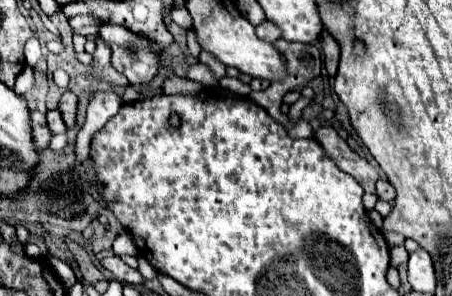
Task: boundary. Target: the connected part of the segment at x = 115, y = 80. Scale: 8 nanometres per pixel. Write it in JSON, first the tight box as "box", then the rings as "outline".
{"box":[91,37,127,87],"outline":[[[97,37],[95,45],[97,49],[93,53],[93,63],[91,63],[95,77],[99,77],[101,81],[109,81],[113,87],[127,87],[127,79],[119,75],[115,69],[111,69],[111,63],[109,63],[111,49],[101,41],[101,37]]]}

